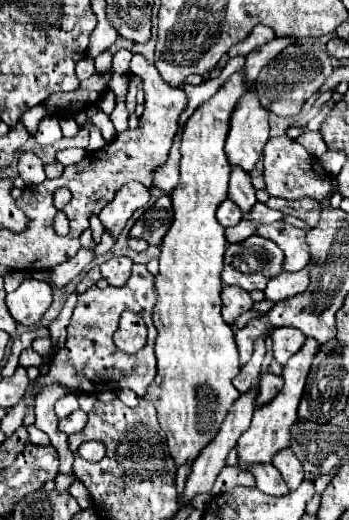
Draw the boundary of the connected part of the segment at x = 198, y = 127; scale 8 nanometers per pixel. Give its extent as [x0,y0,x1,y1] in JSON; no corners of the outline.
[145,71,249,467]

